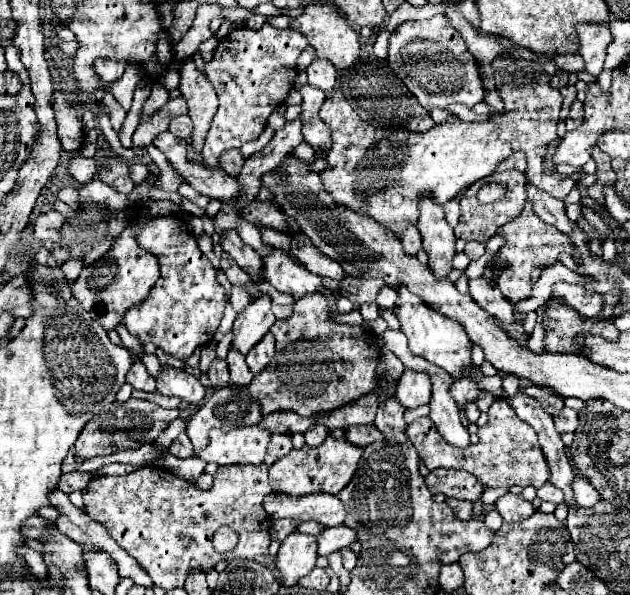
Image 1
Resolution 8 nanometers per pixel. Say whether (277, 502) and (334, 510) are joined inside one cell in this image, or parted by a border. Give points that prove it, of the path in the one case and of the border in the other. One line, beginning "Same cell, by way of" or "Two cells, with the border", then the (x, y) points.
Same cell, by way of (304, 504)

